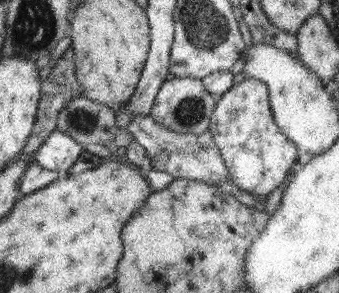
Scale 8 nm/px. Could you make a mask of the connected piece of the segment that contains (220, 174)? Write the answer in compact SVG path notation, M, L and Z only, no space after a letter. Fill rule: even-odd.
M149 114L137 115L129 121L125 133L132 134L133 139L147 150L147 156L151 159L150 169L169 172L175 179L195 179L210 185L216 185L223 180L231 182L229 171L209 130L201 134L180 133L155 122Z

